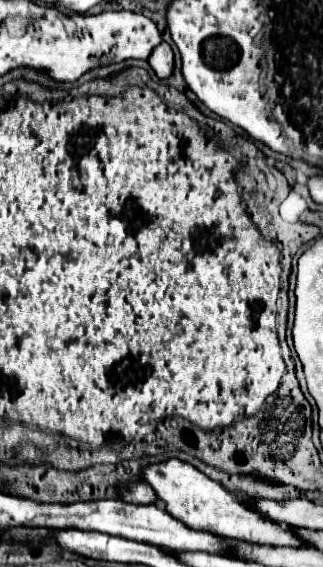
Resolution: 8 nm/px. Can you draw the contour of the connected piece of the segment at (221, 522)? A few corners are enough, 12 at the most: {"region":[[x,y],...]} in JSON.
{"region":[[188,462],[140,476],[166,512],[252,544],[302,546]]}

